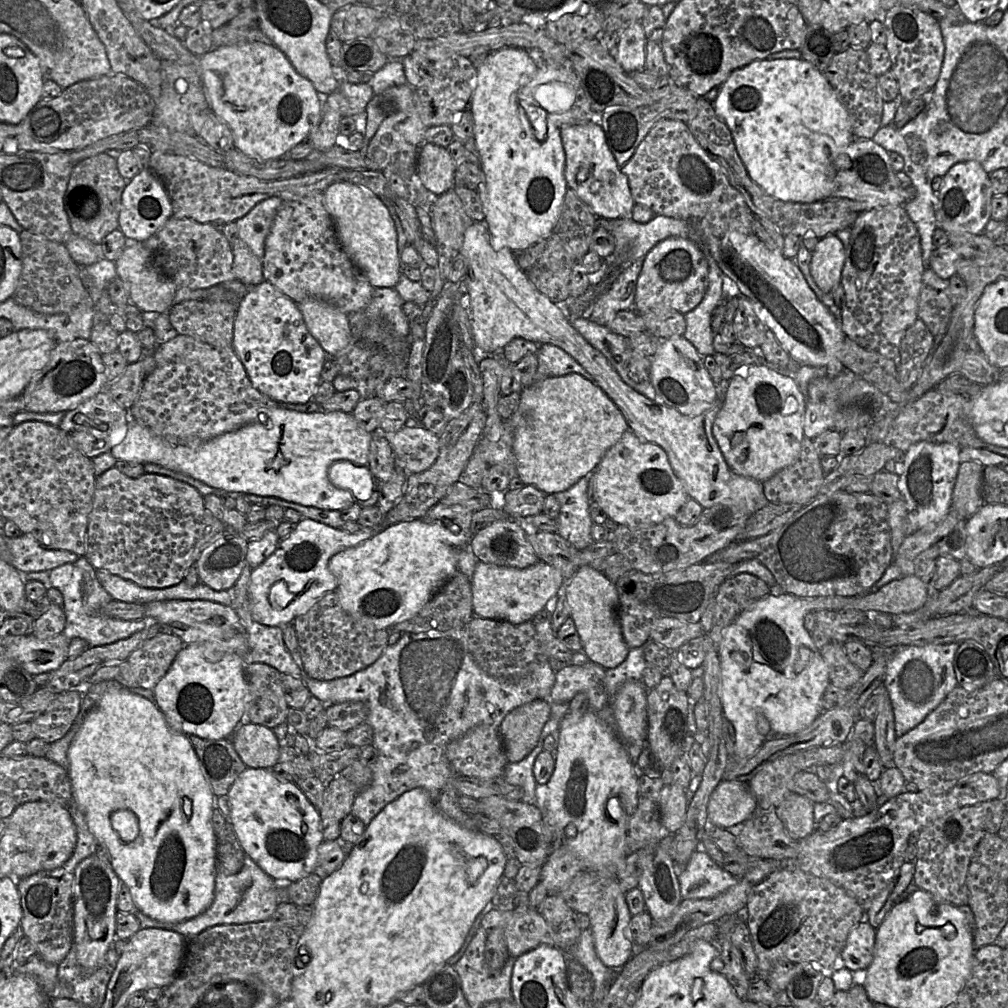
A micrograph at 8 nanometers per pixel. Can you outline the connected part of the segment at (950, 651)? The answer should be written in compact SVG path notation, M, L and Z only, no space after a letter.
M960 644L908 646L891 652L883 685L893 706L897 738L919 725L958 686L953 663Z

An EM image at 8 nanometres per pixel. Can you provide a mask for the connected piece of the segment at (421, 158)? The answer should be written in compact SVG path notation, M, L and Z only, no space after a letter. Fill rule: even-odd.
M423 143L420 145L416 173L429 191L441 195L452 189L455 165L447 148Z

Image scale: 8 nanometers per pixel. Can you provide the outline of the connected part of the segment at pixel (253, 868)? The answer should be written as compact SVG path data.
M245 855L242 869L236 874L226 874L219 867L217 861L217 871L215 877L214 900L210 907L196 917L179 923L166 923L155 920L141 911L133 913L141 928L161 928L180 933L185 938L190 939L215 925L220 924L245 924L260 922L270 919L277 906L285 902L284 894L279 886L280 883L264 872L249 856Z

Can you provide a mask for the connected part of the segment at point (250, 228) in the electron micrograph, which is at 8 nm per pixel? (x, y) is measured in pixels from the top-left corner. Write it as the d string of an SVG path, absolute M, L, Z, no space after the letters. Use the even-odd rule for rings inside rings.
M279 197L267 198L256 204L244 217L236 221L240 239L260 259L264 256L265 239L282 203L283 200Z

